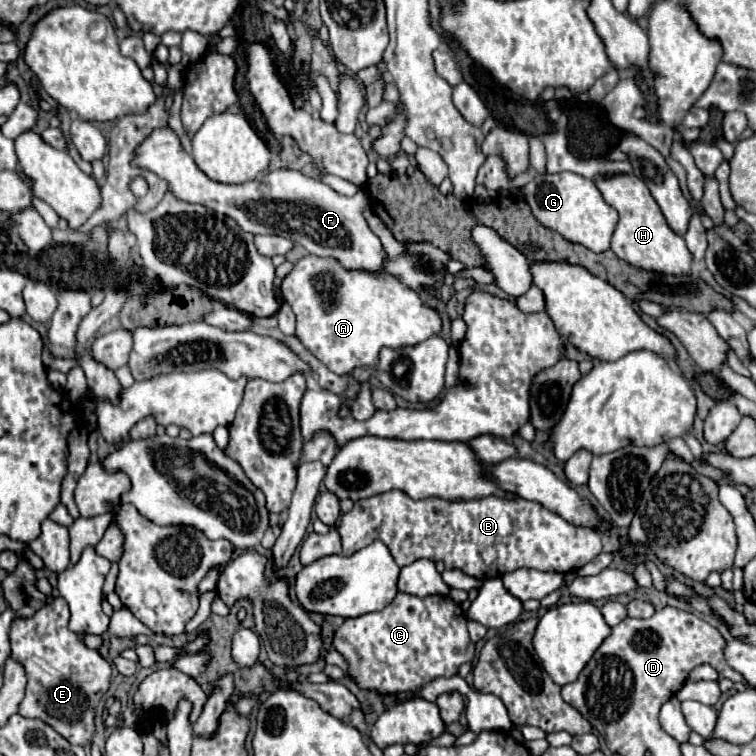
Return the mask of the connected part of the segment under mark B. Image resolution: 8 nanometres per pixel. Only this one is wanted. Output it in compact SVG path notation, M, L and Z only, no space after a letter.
M387 491L381 495L373 495L369 499L357 501L355 507L341 517L341 525L337 527L337 531L341 535L343 555L353 555L355 551L363 549L371 541L381 539L389 547L399 567L405 567L425 557L433 561L443 561L447 569L461 569L463 573L481 581L491 577L501 577L503 573L515 571L519 567L531 567L537 571L571 573L601 553L601 535L595 529L573 525L539 503L525 501L525 499L505 499L497 495L471 499L471 501L447 501L441 497L427 497L427 499L415 501L403 491Z

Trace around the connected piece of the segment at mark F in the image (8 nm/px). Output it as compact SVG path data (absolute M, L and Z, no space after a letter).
M155 129L137 149L133 165L149 169L165 179L175 197L229 215L249 233L287 237L313 255L337 259L345 269L365 269L369 273L385 269L387 251L363 217L363 211L369 207L367 191L363 187L359 187L357 195L345 197L323 181L311 179L293 169L269 171L241 185L217 183L195 165L189 153L183 151L179 137L171 129Z

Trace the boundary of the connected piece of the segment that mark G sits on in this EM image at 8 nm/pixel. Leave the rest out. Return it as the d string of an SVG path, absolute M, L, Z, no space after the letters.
M569 171L555 173L555 175L543 173L543 175L535 175L533 181L525 185L521 189L521 195L529 203L539 223L561 233L567 241L579 243L595 253L609 249L613 231L617 227L617 211L605 203L601 191L593 181Z

